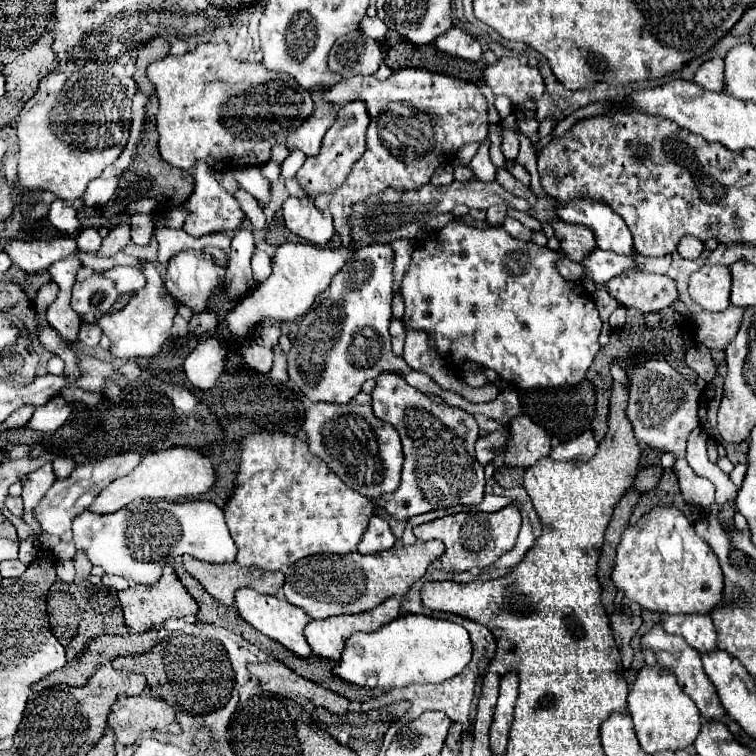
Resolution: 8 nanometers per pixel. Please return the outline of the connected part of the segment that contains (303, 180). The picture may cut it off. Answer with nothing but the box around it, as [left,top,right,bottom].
[296,101,370,197]

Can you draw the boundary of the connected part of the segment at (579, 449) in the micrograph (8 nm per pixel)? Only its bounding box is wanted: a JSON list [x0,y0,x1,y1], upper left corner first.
[550,431,598,461]

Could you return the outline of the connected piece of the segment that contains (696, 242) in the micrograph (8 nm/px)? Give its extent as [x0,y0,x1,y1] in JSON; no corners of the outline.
[678,235,704,259]

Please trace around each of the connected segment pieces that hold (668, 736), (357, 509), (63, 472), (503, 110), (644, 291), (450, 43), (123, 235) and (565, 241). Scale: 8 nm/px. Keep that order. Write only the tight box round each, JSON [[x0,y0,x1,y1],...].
[[628,663,702,753],[224,431,374,571],[52,457,74,479],[494,95,512,117],[606,271,678,313],[436,27,482,61],[98,223,130,257],[554,221,596,263]]

